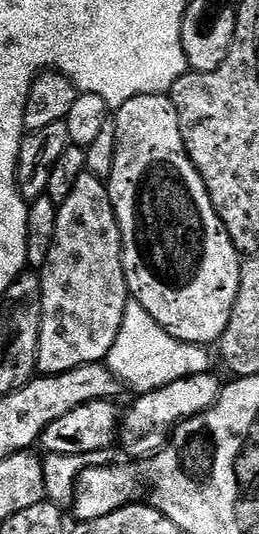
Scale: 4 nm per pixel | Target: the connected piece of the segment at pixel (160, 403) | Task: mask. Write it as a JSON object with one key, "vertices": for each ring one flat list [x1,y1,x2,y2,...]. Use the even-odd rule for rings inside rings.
{"vertices":[[213,372,183,376,183,380,175,380,158,390,146,390,138,393,137,398,129,407,124,407,119,418,119,446,133,460,148,460,158,454,170,434,180,422,205,413,217,402,221,394,223,382,217,379]]}

